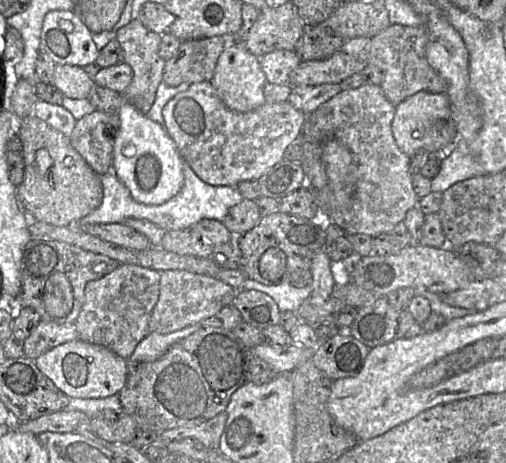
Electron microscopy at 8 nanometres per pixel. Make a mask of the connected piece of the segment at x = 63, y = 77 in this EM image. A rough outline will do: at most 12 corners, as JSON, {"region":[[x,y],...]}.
{"region":[[56,65],[52,84],[88,99],[94,81],[80,66]]}

